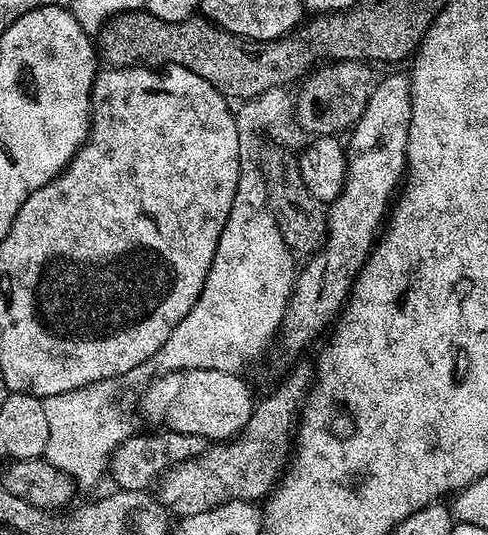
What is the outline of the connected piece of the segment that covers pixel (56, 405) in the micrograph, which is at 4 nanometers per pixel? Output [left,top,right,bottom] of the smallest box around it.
[43,382,135,489]

